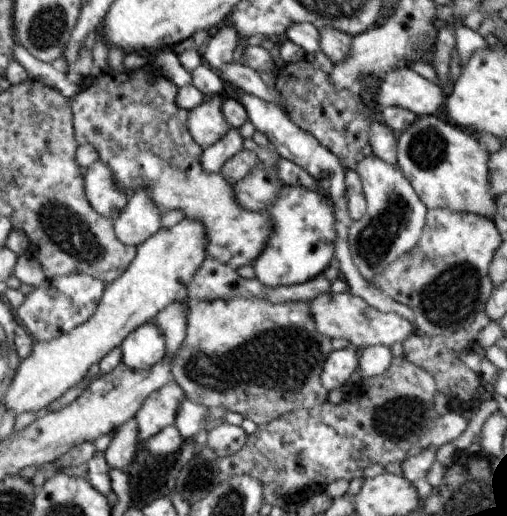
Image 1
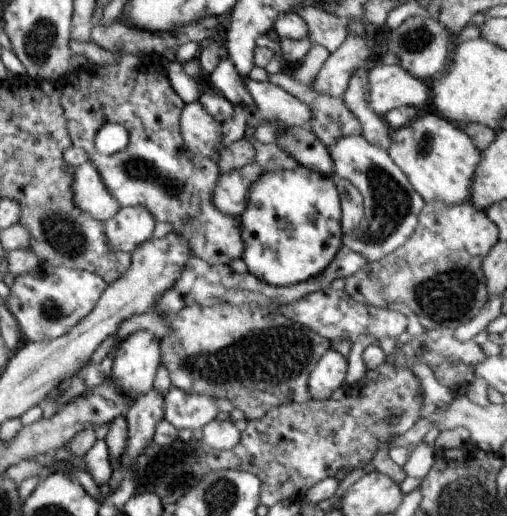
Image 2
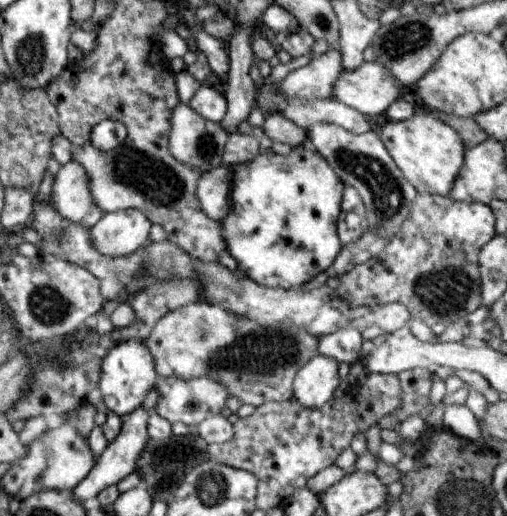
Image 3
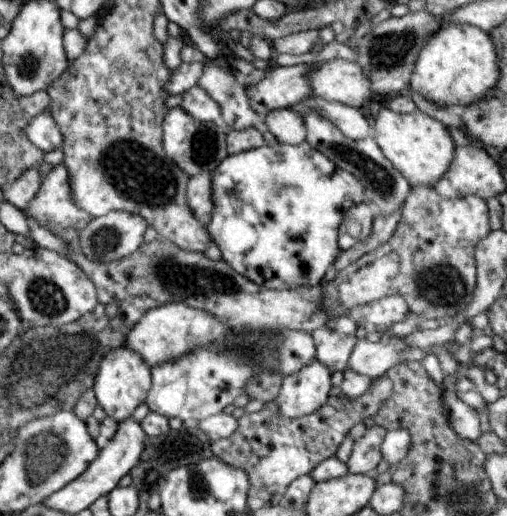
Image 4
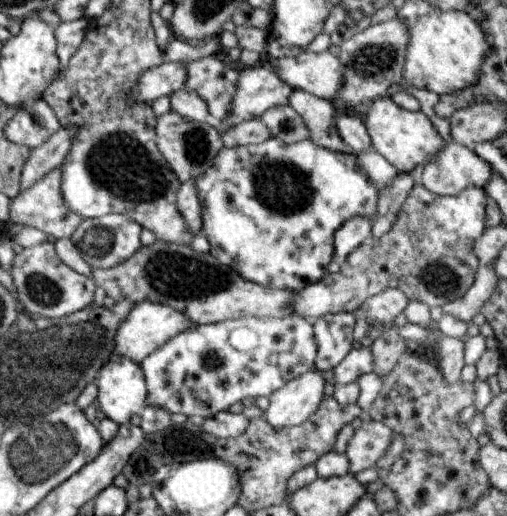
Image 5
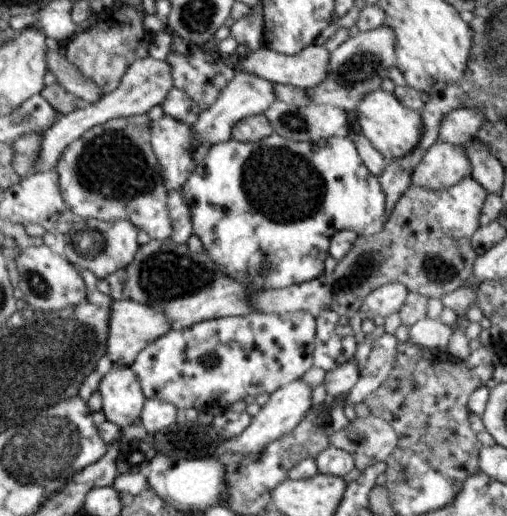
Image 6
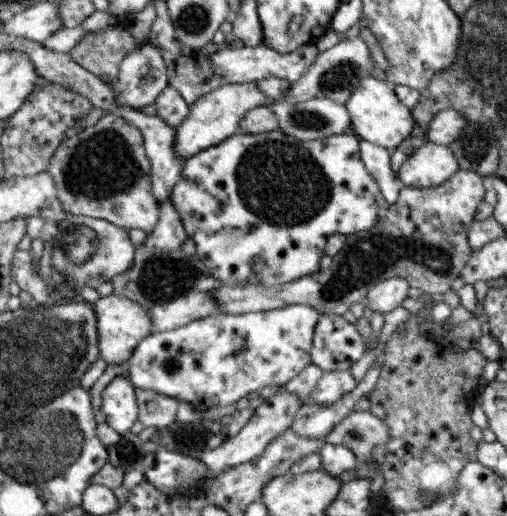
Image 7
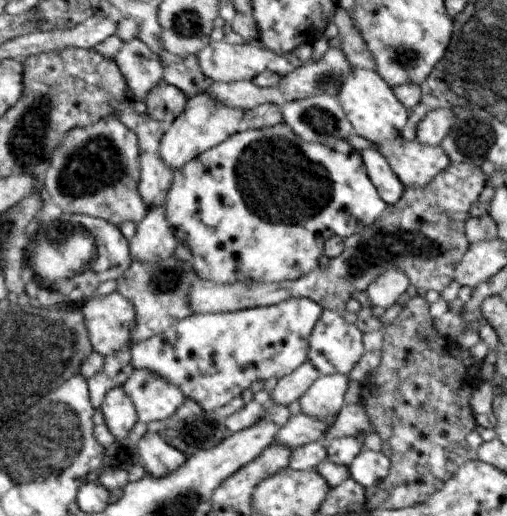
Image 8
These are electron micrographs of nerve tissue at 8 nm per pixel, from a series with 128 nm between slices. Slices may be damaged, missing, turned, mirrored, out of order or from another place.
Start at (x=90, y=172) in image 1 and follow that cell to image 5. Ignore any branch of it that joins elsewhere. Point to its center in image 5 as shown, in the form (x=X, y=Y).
(x=42, y=206)

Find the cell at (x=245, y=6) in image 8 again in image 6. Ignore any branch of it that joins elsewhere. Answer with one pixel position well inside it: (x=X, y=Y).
(x=250, y=32)

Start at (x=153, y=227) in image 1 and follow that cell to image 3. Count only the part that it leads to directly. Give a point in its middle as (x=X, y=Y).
(x=120, y=234)

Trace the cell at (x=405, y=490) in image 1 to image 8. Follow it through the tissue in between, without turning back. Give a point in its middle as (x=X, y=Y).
(x=290, y=493)

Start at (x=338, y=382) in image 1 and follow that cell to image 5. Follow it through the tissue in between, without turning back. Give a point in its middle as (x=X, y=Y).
(x=293, y=404)

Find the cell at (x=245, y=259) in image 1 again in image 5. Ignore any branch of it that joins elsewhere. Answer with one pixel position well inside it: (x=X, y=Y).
(x=114, y=166)

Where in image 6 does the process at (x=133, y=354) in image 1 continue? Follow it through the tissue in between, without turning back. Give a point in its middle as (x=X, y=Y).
(x=122, y=399)

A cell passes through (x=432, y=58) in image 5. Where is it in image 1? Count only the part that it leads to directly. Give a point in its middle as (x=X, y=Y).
(x=498, y=92)

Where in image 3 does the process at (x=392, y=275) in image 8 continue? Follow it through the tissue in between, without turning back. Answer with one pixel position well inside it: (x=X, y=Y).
(x=11, y=129)

